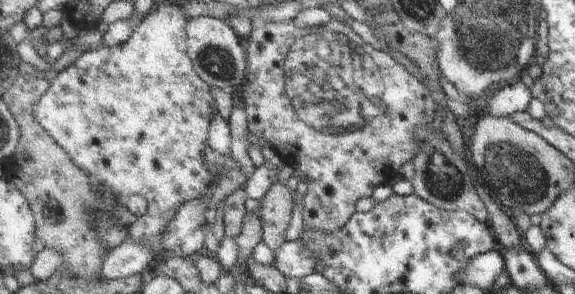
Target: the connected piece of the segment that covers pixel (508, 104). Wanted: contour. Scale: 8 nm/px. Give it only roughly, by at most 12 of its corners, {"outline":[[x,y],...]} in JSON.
{"outline":[[518,81],[498,88],[487,100],[490,115],[529,110],[532,87]]}

